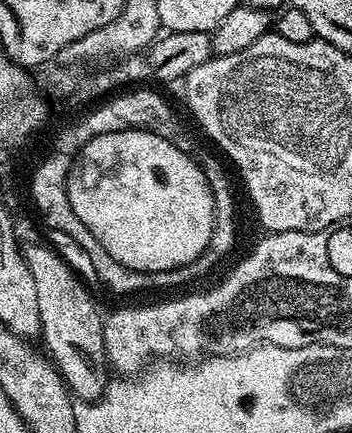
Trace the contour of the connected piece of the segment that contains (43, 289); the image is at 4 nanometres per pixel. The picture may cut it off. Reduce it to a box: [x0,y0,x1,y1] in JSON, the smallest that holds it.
[24,244,108,402]

